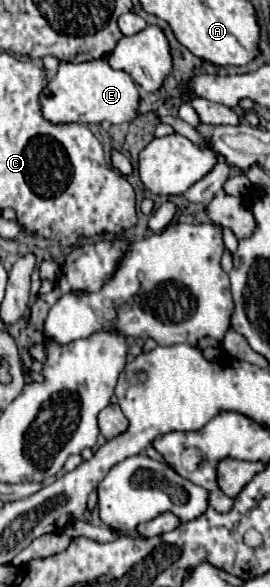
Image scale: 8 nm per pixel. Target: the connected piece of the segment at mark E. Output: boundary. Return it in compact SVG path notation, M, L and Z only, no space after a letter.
M90 60L80 64L60 62L58 74L54 76L54 80L48 82L48 86L40 94L40 104L44 118L48 118L54 124L100 124L104 120L110 124L124 124L132 122L138 116L140 94L132 76L122 70L112 70L106 60Z

